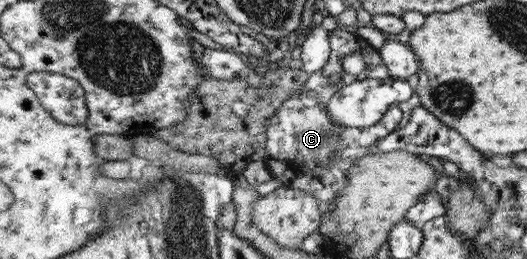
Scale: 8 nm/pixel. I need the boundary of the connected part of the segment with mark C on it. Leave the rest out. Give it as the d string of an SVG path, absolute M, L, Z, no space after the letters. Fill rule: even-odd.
M355 29L330 30L329 45L331 53L320 72L311 73L308 80L288 100L285 100L268 120L266 158L263 160L266 162L266 168L272 171L272 181L280 182L280 188L296 188L296 190L312 192L314 198L318 200L322 214L335 209L338 194L348 184L345 174L356 164L356 160L373 155L372 146L376 146L380 139L386 138L388 134L396 132L400 121L403 120L402 111L391 107L377 124L370 127L353 129L330 125L326 111L327 102L337 90L346 86L346 74L341 63L344 56L354 51L363 54L367 66L358 76L360 81L363 78L389 78L390 74L379 49L369 45L355 32ZM331 74L341 76L338 83L333 85L329 83L327 78Z

